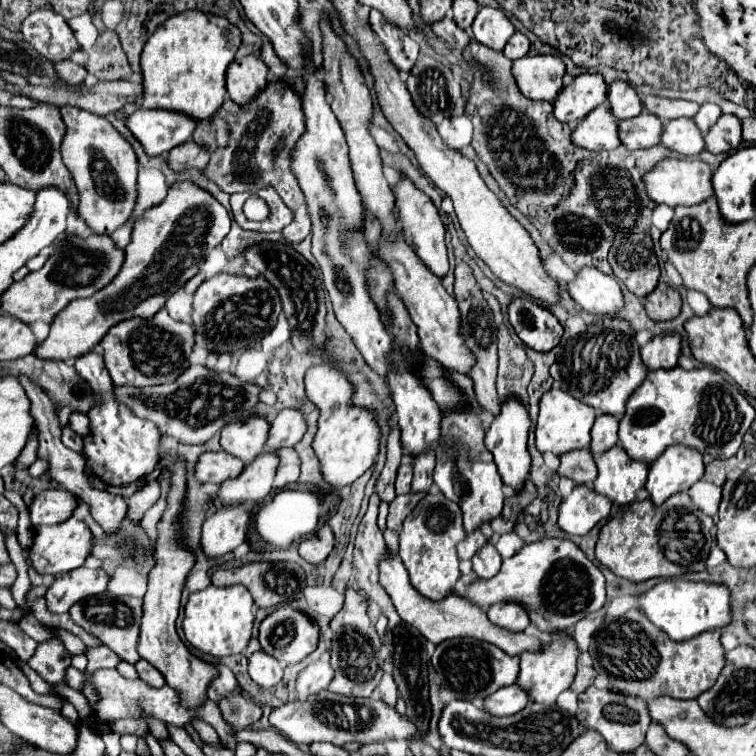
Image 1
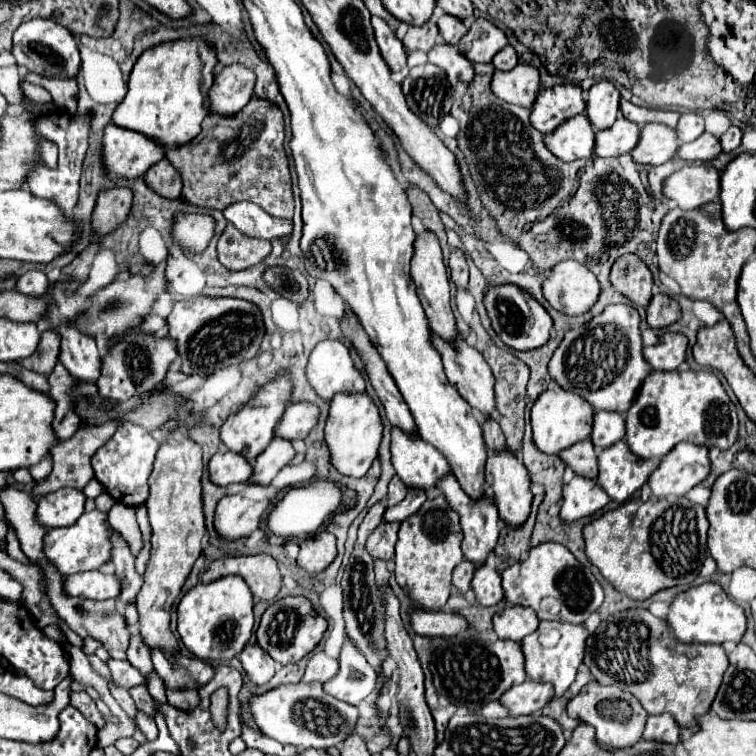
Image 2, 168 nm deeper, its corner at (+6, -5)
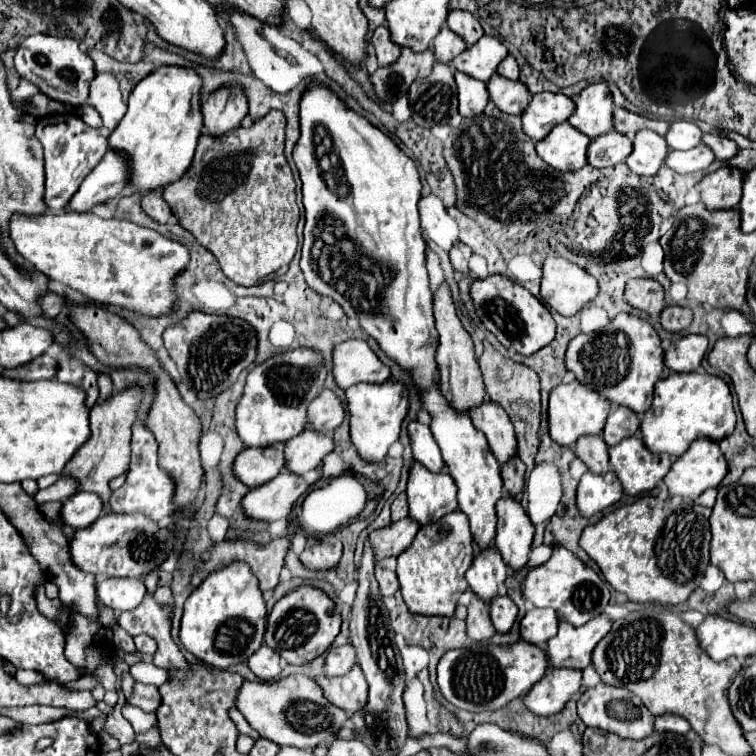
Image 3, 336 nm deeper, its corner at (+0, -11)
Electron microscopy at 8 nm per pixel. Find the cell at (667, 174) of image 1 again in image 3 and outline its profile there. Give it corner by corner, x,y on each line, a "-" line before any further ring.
720,167
702,177
696,185
702,203
708,211
714,209
734,209
740,201
742,171
736,167

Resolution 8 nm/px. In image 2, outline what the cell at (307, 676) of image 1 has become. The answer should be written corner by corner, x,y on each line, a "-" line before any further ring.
318,651
318,653
314,653
314,655
310,657
302,681
306,681
306,683
310,683
310,681
326,683
326,681
330,681
336,673
338,673
338,659
332,659
332,657
328,657
324,651

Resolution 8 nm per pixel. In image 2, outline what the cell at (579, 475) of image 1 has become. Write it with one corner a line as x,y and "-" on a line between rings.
590,439
580,441
578,445
572,445
570,449
564,449
560,457
568,467
576,471
576,475
582,475
588,479
598,477
598,459
596,459
596,451

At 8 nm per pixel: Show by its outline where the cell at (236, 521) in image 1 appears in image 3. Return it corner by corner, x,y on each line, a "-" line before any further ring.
282,471
268,483
250,489
240,501
240,509
246,517
254,521
272,523
288,517
292,505
306,491
308,491
308,483
302,477

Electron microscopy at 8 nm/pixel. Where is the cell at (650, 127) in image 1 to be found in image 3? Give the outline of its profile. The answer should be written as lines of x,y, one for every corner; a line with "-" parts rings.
610,131
608,135
602,135
590,143
588,163
598,169
612,167
624,161
630,153
632,153
632,141
618,131

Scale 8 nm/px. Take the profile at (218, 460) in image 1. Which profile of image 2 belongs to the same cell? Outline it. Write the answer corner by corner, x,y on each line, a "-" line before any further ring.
216,453
210,459
210,479
226,487
230,483
246,483
252,477
252,463
246,461
246,457
240,457
240,453

